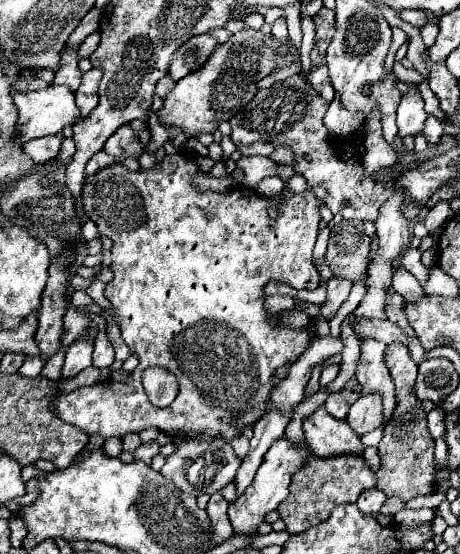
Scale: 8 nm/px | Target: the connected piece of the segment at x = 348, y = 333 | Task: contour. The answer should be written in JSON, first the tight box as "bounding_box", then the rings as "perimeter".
{"bounding_box":[326,326,360,392],"perimeter":[[[342,326],[342,340],[344,340],[344,348],[342,348],[342,362],[340,362],[340,374],[334,382],[330,382],[326,386],[326,392],[336,392],[336,390],[342,390],[346,386],[346,382],[354,376],[354,370],[356,370],[356,364],[358,364],[358,358],[360,358],[360,348],[358,348],[358,340],[354,336],[354,332],[346,326]]]}

